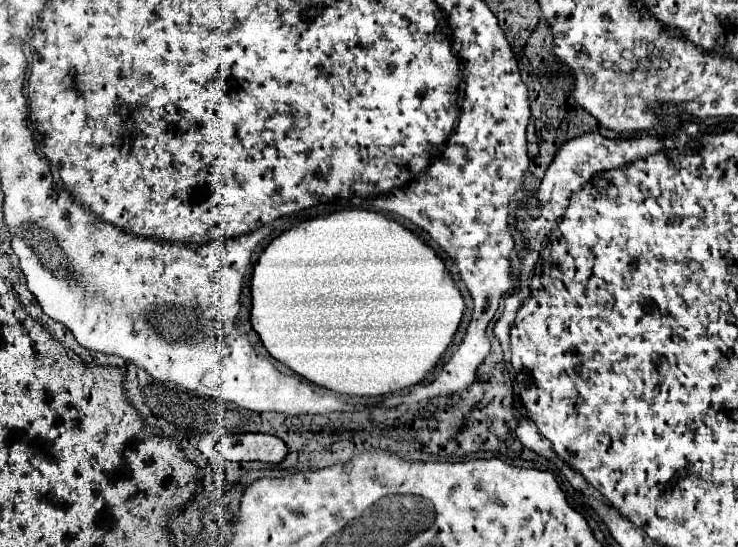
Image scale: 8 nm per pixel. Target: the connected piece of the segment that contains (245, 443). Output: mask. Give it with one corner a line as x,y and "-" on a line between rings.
240,433
240,441
224,437
218,441
218,451
230,461
266,461
280,463
288,449
286,443
266,433

